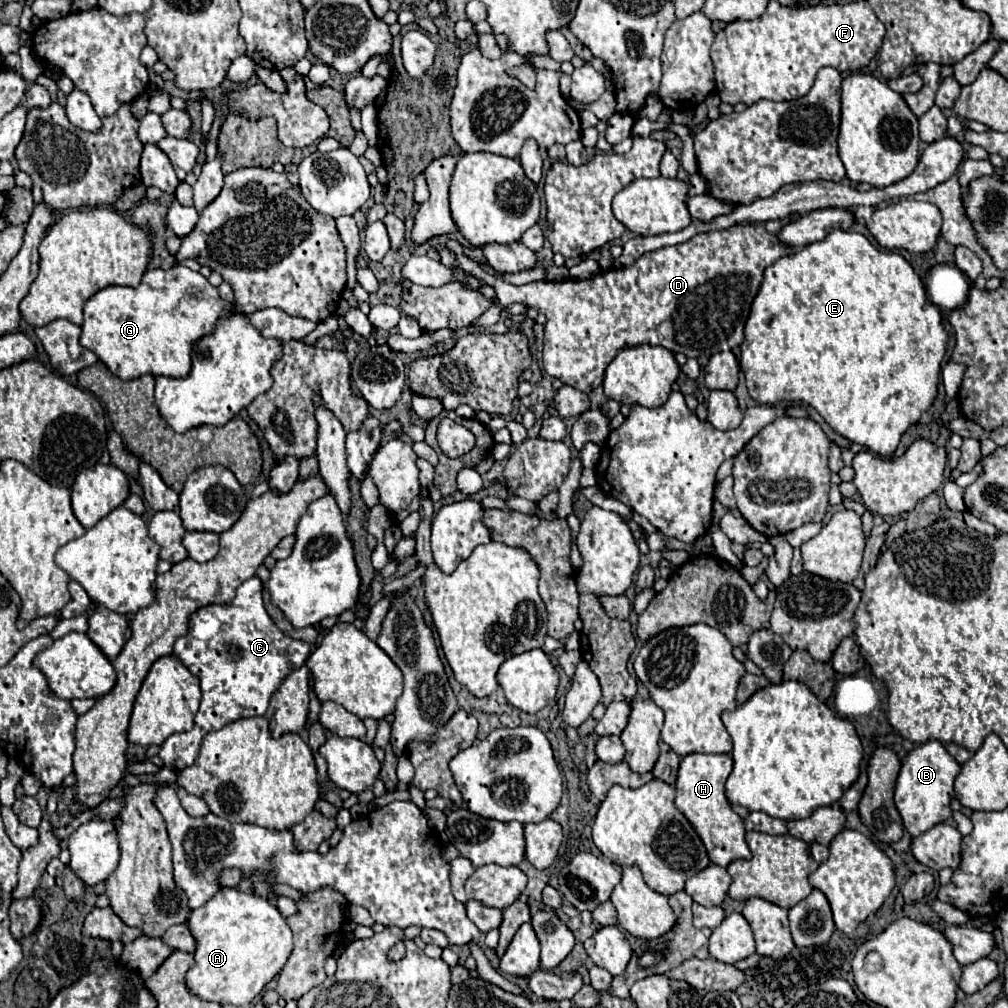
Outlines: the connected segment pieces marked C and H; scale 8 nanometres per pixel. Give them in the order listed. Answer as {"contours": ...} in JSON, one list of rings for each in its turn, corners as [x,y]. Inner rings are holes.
{"contours":[[[[258,576],[242,582],[232,602],[198,608],[190,616],[188,632],[176,640],[174,656],[200,678],[202,702],[192,730],[172,734],[162,744],[158,756],[164,766],[174,772],[192,766],[200,742],[208,732],[220,730],[238,718],[264,716],[272,692],[292,670],[298,670],[306,662],[308,654],[310,644],[286,636],[270,620],[262,604],[262,582]]],[[[688,754],[680,762],[678,780],[676,780],[676,808],[696,828],[700,840],[708,850],[708,858],[712,858],[712,864],[722,868],[726,868],[734,860],[752,858],[752,852],[744,840],[742,818],[736,812],[732,812],[728,798],[724,794],[724,784],[730,772],[732,772],[732,756]]]]}

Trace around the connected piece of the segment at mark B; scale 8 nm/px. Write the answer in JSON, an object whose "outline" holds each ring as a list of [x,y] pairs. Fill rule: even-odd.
{"outline":[[[928,740],[914,750],[908,752],[908,756],[902,760],[902,770],[896,782],[896,808],[904,820],[904,828],[910,832],[910,836],[918,836],[926,832],[930,826],[944,822],[952,816],[950,800],[954,796],[954,778],[960,772],[960,764],[946,752],[944,744],[938,740]]]}

